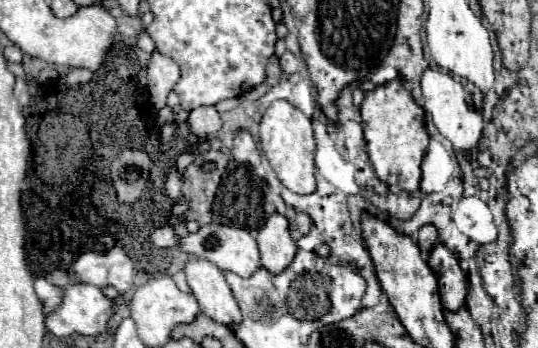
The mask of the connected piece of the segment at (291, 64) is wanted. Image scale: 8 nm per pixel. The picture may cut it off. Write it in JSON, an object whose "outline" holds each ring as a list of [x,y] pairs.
{"outline":[[[289,50],[279,58],[279,64],[281,64],[281,68],[283,68],[283,72],[287,72],[287,74],[293,74],[293,72],[297,72],[297,58],[295,58],[295,54],[291,54]]]}

